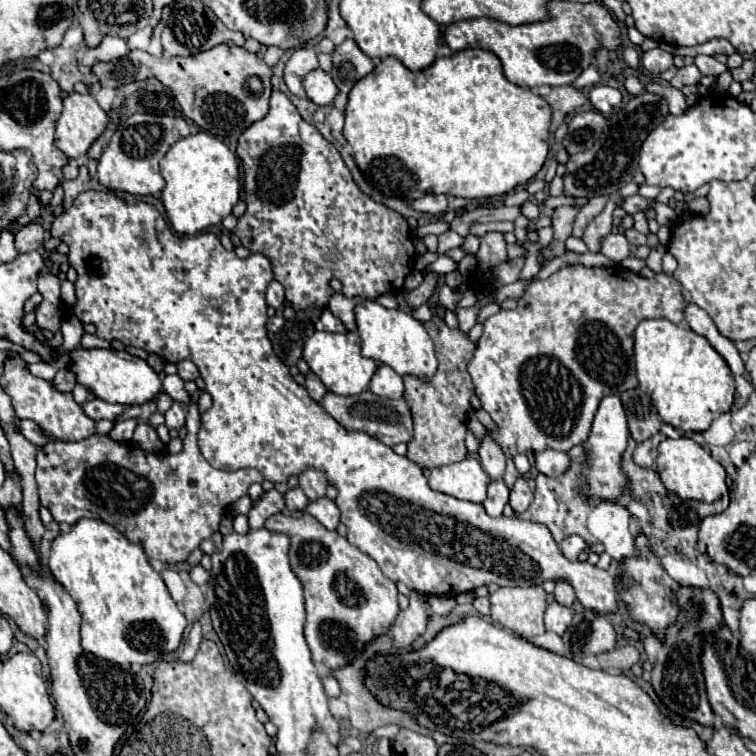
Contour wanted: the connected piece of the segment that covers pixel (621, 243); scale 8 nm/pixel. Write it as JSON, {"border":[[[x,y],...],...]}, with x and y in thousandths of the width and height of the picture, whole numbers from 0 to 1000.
{"border":[[[806,310],[806,312],[800,312],[798,320],[795,320],[795,333],[803,341],[813,344],[813,347],[821,347],[821,344],[827,344],[835,336],[832,320],[829,320],[829,315],[824,310]]]}

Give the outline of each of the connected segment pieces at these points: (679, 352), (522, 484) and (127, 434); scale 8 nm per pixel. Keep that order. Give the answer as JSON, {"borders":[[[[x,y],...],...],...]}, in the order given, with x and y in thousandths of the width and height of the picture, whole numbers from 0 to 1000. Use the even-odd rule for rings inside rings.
{"borders":[[[[880,421],[851,423],[840,437],[840,481],[851,513],[877,558],[903,571],[933,571],[940,558],[964,545],[972,524],[972,500],[956,471],[927,442]]],[[[684,632],[681,643],[676,646],[676,659],[673,659],[676,672],[684,680],[689,680],[689,677],[694,677],[700,672],[702,661],[705,661],[705,648],[697,643],[697,638],[692,632]]],[[[155,556],[149,569],[144,571],[144,577],[155,585],[163,585],[163,582],[173,582],[176,577],[176,569],[181,563],[181,556]]]]}

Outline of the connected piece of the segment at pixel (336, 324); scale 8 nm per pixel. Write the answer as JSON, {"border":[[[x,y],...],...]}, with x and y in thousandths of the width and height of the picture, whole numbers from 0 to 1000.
{"border":[[[435,407],[427,410],[427,415],[425,415],[422,426],[419,426],[419,437],[433,437],[433,439],[459,439],[456,429],[454,429],[446,418],[440,418]]]}

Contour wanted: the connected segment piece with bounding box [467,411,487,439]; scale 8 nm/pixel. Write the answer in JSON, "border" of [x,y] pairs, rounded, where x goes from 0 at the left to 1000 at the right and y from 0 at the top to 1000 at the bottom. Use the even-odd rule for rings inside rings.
{"border":[[[623,545],[618,554],[618,566],[634,581],[643,575],[643,565],[631,554],[628,545]]]}

